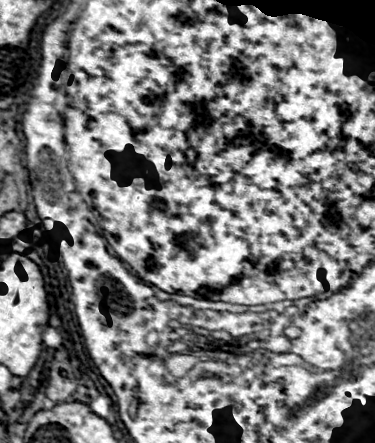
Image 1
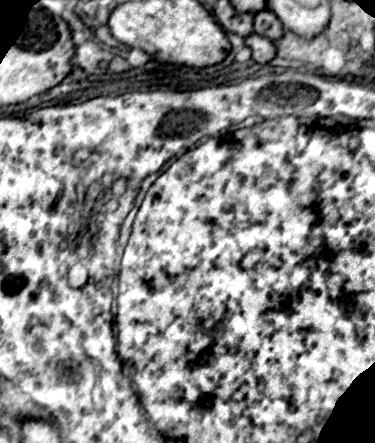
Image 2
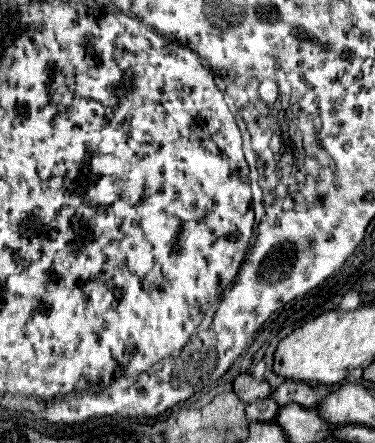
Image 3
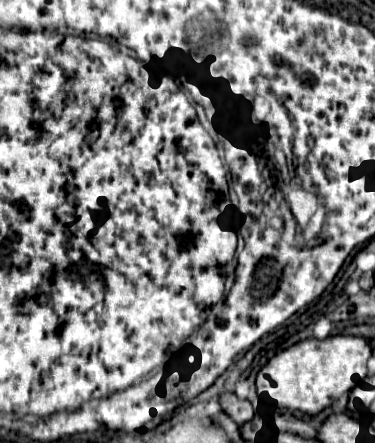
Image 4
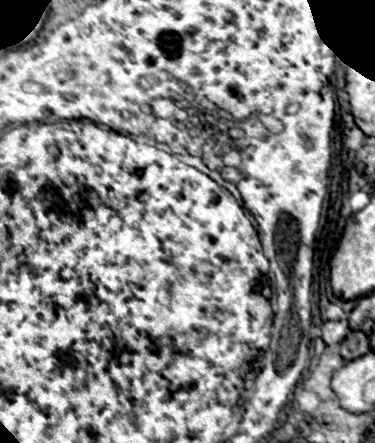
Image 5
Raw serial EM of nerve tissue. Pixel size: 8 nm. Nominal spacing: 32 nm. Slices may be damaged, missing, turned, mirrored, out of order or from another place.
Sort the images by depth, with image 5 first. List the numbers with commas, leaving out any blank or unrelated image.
5, 2, 3, 1, 4

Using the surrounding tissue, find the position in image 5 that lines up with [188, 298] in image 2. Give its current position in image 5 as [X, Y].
[115, 203]

